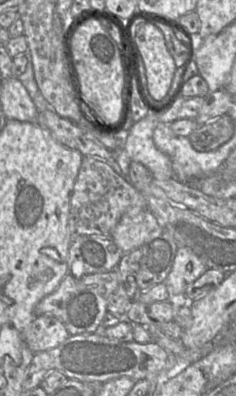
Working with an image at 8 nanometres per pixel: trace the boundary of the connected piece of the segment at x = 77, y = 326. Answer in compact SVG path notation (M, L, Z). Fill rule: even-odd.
M117 267L110 272L89 274L82 277L75 277L68 273L61 280L57 289L36 305L36 317L44 314L56 317L64 324L71 336L98 332L101 329L102 320L108 312L108 300L117 289L118 284Z

